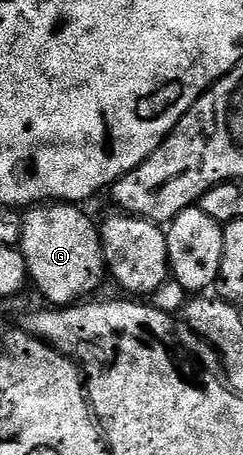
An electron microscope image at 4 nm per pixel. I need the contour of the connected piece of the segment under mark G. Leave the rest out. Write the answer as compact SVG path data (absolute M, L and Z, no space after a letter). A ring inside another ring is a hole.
M40 203L35 207L29 208L27 212L23 214L24 218L24 230L22 231L22 239L19 243L20 254L26 259L26 267L28 268L28 275L31 284L34 286L36 284L36 289L45 297L47 304L52 307L67 307L80 302L85 299L91 298L92 293L100 285L100 280L105 280L106 277L106 266L104 263L104 249L100 245L100 230L98 228L97 222L91 221L86 214L83 213L81 206L76 203Z

